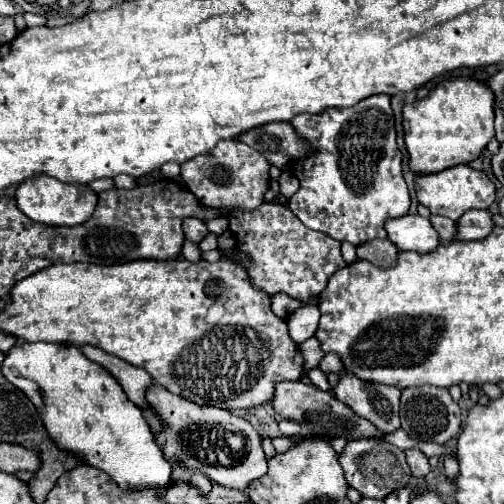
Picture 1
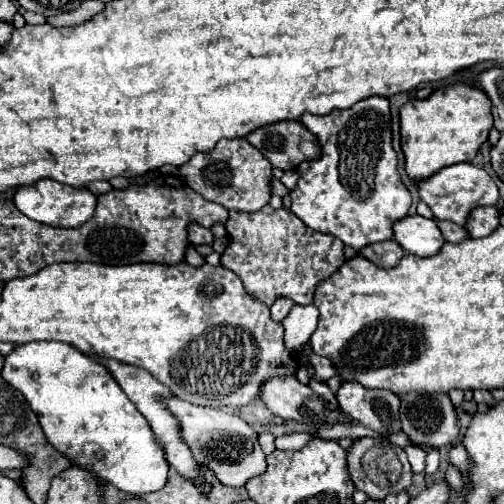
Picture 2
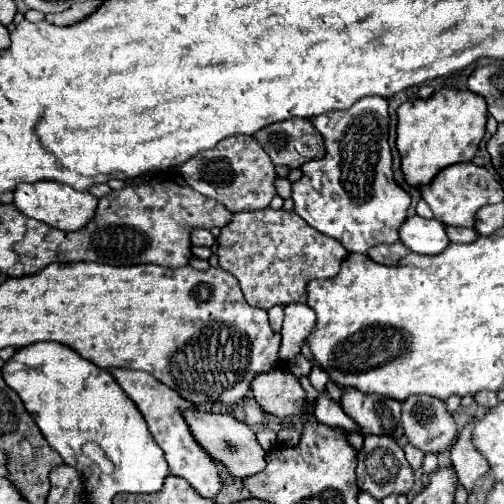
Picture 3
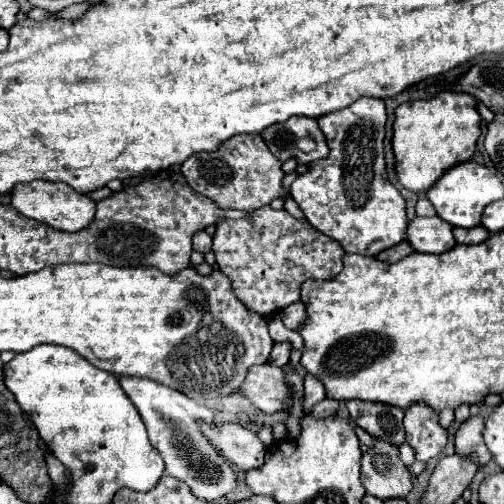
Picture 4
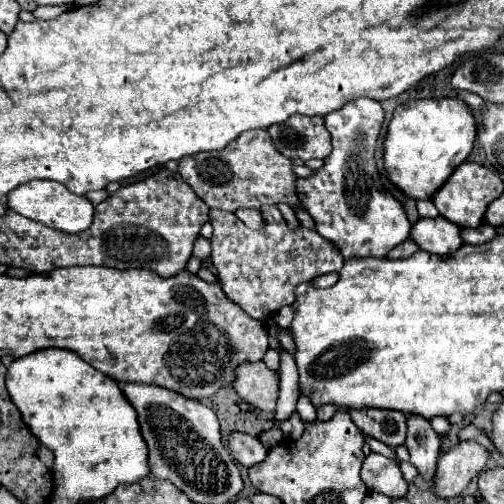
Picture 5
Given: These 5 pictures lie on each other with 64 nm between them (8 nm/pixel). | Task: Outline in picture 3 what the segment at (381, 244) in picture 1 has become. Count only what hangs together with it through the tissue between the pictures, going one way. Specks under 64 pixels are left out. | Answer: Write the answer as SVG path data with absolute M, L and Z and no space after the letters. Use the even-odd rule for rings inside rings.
M396 242L392 246L380 246L380 248L372 248L372 252L368 252L368 256L378 262L378 264L384 264L384 266L394 266L400 258L404 258L406 254L410 254L410 250L402 244L402 242Z

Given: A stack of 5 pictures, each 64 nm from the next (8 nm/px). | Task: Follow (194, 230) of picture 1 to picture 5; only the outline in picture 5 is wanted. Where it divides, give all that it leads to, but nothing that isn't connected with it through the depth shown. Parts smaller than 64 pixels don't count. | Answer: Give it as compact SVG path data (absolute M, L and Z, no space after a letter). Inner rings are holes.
M200 236L200 238L196 240L196 244L194 244L194 256L196 256L196 258L200 258L202 262L210 256L210 242L208 242L206 238L202 238L202 236Z

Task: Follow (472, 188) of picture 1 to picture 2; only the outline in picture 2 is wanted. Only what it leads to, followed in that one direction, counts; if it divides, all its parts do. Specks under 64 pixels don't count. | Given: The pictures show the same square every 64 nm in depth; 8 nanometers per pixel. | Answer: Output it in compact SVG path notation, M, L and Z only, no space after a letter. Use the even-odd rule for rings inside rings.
M460 162L454 166L442 168L440 172L426 178L424 182L418 182L418 190L420 190L420 198L430 206L436 220L450 220L458 226L466 224L466 218L474 208L492 206L500 198L498 186L492 180L492 176L470 162Z

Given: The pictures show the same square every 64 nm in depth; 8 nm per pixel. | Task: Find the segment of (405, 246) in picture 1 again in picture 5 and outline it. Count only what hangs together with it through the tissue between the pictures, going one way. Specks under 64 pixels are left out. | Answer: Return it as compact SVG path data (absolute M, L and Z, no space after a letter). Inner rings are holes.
M444 216L432 220L420 218L412 226L412 238L420 246L420 250L428 250L440 256L454 254L462 246L462 230Z

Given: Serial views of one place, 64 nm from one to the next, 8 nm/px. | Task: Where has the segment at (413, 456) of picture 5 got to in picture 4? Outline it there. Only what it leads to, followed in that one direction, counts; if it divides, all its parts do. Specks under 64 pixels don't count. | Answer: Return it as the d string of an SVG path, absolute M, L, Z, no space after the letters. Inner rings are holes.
M412 404L412 408L406 408L404 428L406 442L412 446L418 462L440 456L448 442L448 430L440 428L438 412L428 412L424 404Z

